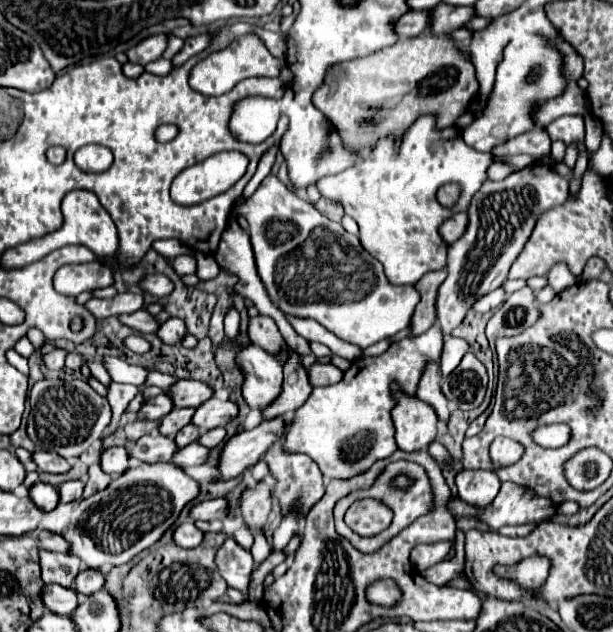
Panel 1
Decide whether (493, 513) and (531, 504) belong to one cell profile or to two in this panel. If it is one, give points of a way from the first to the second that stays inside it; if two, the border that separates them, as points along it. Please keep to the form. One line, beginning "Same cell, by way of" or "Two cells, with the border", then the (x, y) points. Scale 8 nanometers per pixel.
Same cell, by way of (512, 516)

